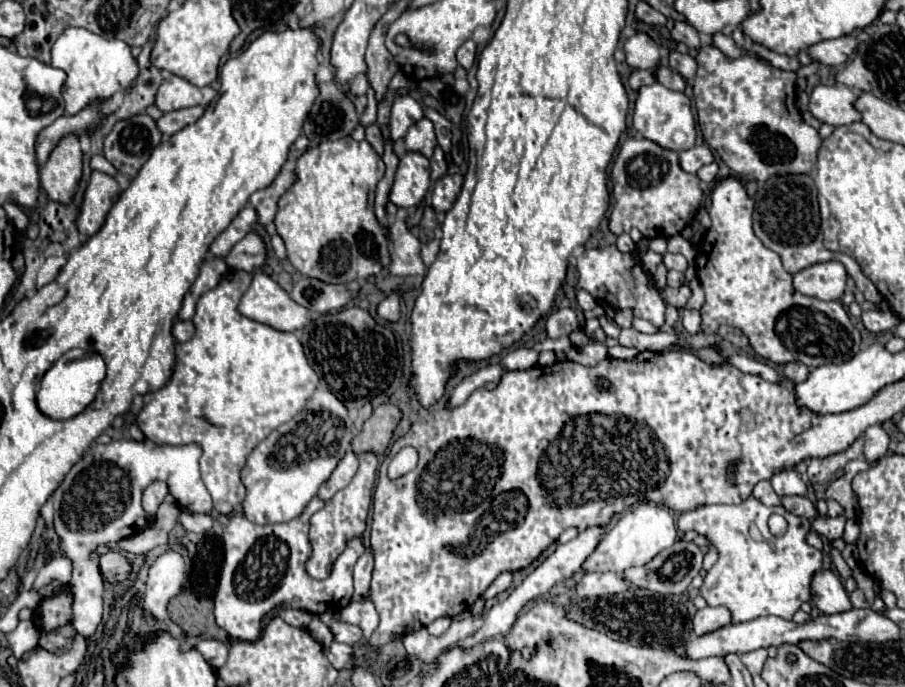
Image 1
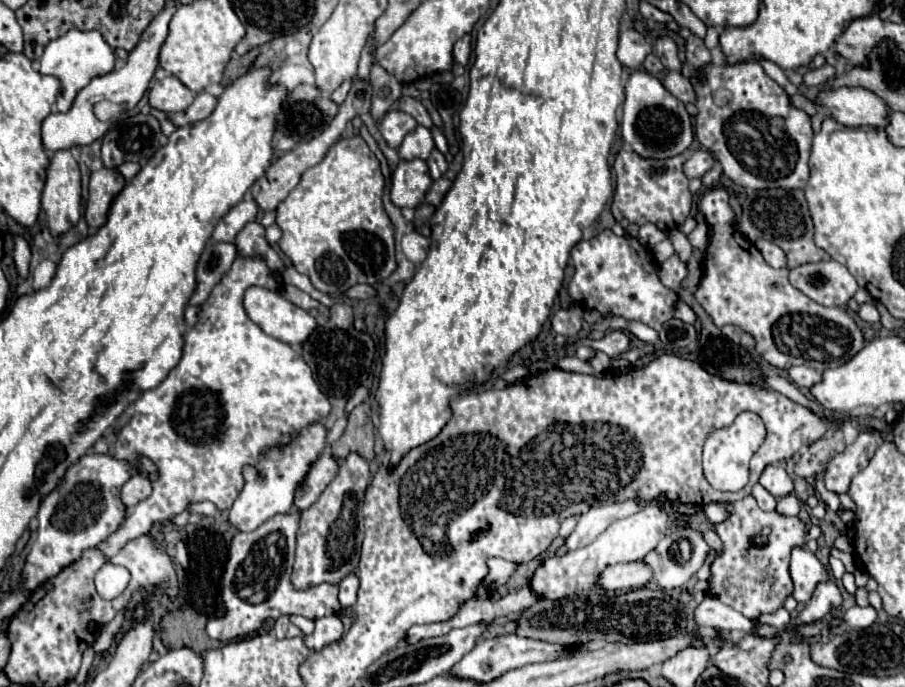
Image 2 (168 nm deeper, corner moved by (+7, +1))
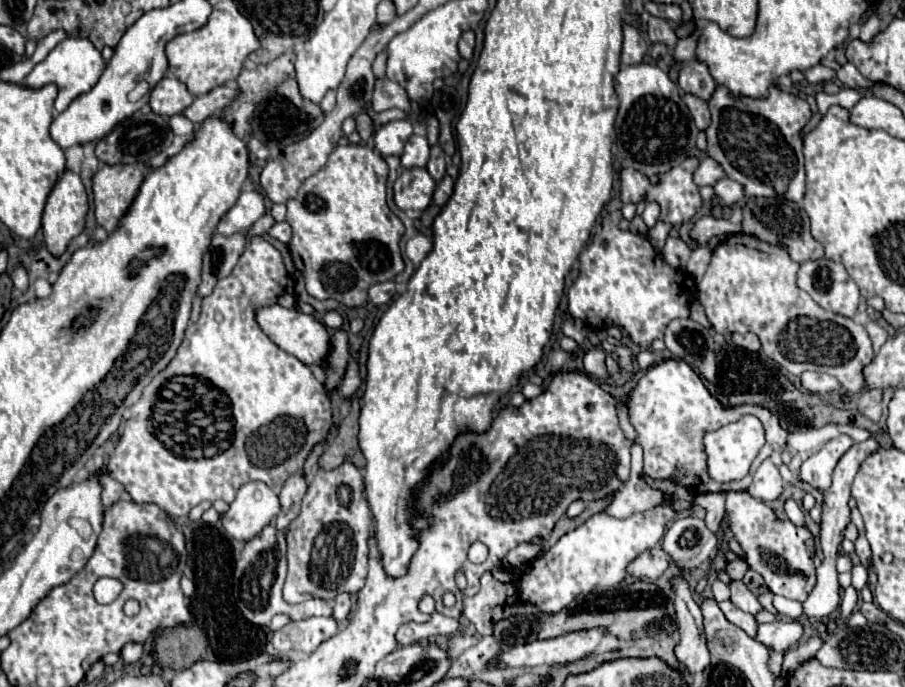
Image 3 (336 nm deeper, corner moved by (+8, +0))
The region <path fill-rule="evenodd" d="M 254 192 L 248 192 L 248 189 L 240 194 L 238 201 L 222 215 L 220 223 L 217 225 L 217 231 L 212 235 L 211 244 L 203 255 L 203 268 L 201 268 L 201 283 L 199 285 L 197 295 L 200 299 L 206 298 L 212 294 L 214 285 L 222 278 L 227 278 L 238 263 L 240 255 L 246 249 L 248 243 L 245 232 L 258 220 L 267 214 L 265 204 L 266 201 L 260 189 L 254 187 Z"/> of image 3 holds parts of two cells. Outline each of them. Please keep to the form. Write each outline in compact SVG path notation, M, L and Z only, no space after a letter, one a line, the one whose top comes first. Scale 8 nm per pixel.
M254 188L256 189L254 192L244 189L234 206L222 215L217 225L217 233L223 236L245 233L258 218L267 214L264 204L266 199L260 189Z
M216 232L212 235L211 244L203 255L201 283L197 291L200 299L210 296L214 285L230 275L247 243L245 233L223 236Z

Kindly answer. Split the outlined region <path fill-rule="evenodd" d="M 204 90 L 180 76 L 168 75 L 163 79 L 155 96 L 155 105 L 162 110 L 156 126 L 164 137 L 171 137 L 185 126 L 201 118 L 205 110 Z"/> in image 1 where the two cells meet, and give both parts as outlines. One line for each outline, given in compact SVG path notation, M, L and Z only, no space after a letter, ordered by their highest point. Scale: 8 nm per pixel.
M168 75L158 87L155 105L162 110L162 113L203 105L205 100L202 100L202 93L205 93L204 90L188 80L180 76Z
M205 104L162 113L162 117L156 120L156 126L164 137L171 137L185 126L189 126L201 118L204 110Z

